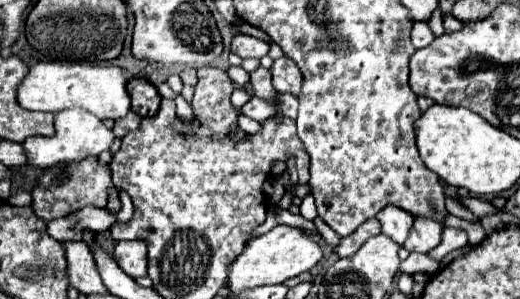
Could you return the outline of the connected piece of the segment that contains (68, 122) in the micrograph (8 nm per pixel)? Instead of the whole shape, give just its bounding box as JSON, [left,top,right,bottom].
[22,109,114,169]

